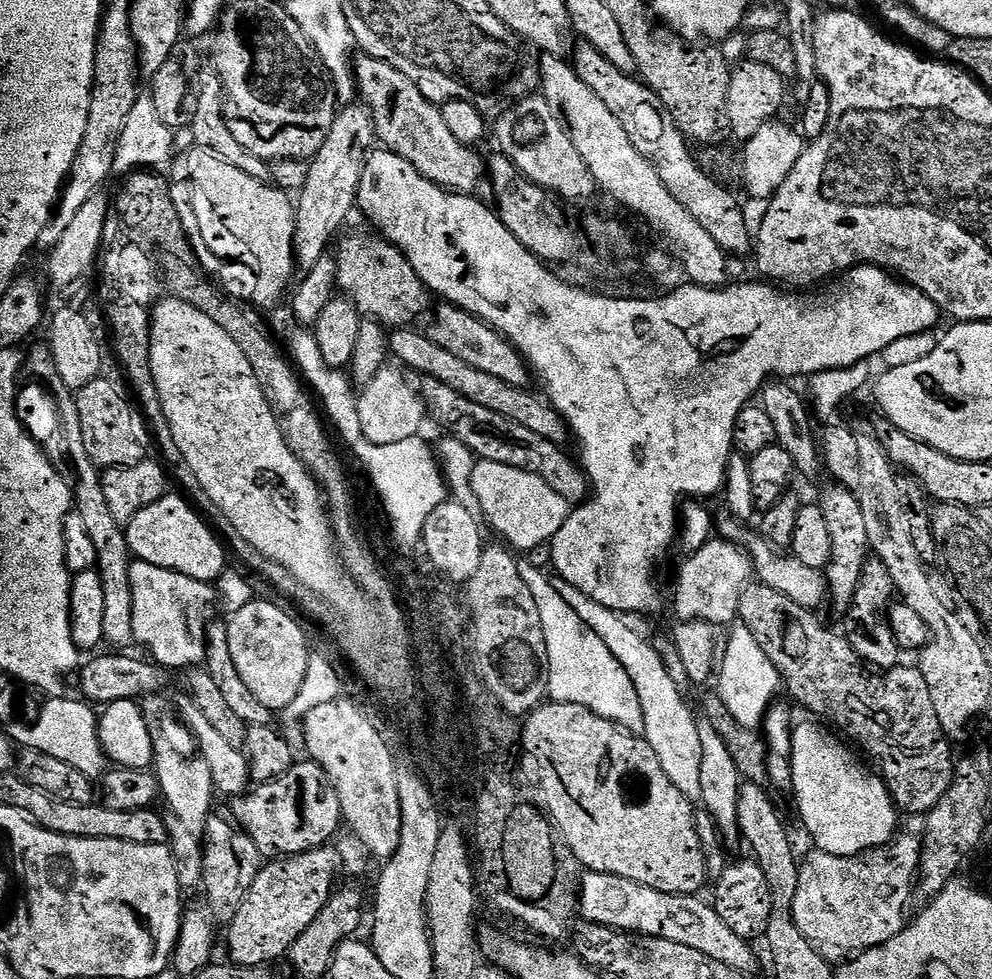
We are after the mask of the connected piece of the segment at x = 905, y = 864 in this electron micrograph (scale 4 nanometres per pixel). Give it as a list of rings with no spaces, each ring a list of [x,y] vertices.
[[[899,836],[867,854],[816,854],[813,860],[799,865],[793,922],[818,957],[827,962],[844,962],[890,942],[890,938],[904,929],[904,911],[908,908],[908,899],[914,896],[921,843],[916,836]]]

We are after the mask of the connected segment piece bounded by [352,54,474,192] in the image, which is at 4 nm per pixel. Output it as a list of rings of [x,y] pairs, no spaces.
[[[359,55],[352,66],[353,70],[360,70],[368,82],[368,86],[378,94],[380,102],[392,104],[392,113],[398,112],[396,118],[380,118],[380,124],[372,126],[375,135],[386,143],[387,151],[403,159],[408,165],[430,185],[450,192],[466,192],[473,185],[472,179],[462,172],[458,166],[458,158],[452,156],[452,146],[461,145],[445,125],[441,107],[429,97],[424,96],[418,84],[401,71],[384,64],[369,56]]]

